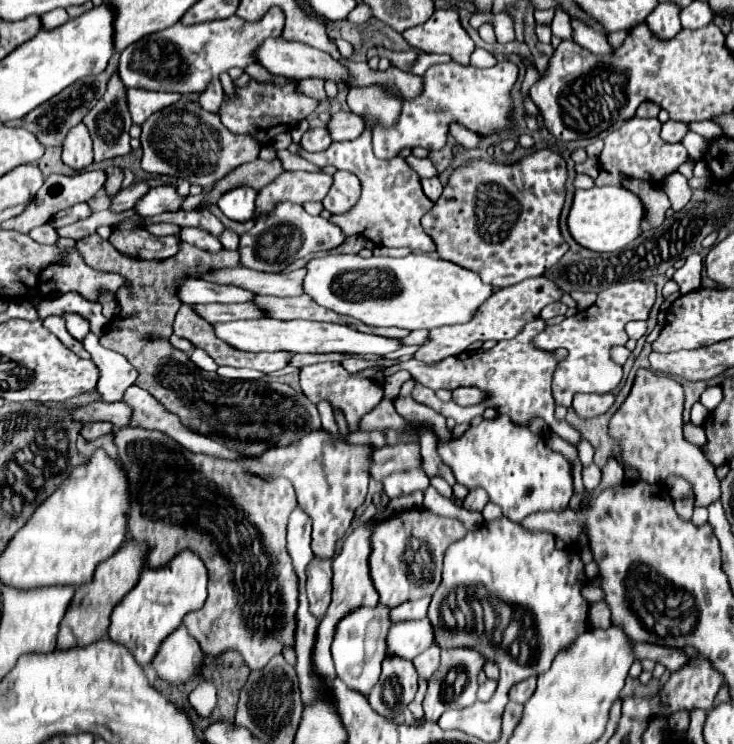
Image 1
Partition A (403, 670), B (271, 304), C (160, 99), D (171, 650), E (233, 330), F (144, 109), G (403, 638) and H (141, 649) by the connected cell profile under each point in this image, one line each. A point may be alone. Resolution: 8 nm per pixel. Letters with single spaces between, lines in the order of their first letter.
A
B
C F
D
E
G
H

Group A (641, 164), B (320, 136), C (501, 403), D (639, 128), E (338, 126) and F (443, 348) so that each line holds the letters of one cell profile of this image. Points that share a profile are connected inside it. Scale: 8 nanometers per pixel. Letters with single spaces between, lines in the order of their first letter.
A D
B
C
E
F

